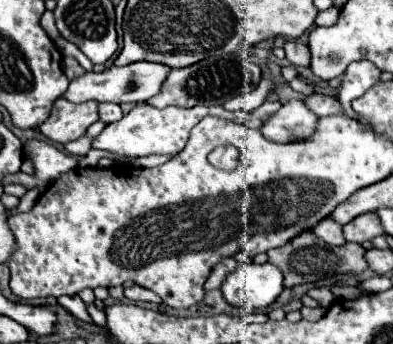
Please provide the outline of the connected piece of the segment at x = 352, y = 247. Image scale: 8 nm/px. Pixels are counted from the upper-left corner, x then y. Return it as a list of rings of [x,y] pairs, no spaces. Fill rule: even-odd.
[[[304,231],[302,235],[294,237],[288,245],[276,247],[268,251],[268,263],[276,265],[284,275],[284,287],[294,287],[300,283],[312,283],[316,279],[324,279],[324,275],[338,275],[338,273],[362,273],[368,263],[364,259],[366,249],[358,243],[346,243],[342,247],[326,247],[322,239],[318,239],[312,231]]]

